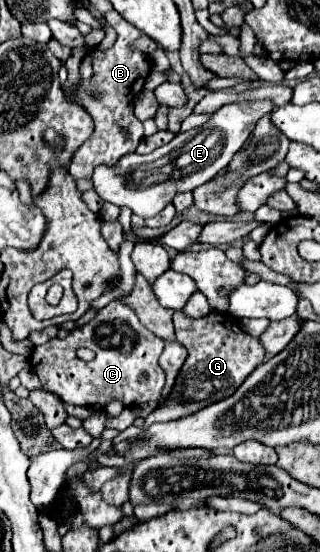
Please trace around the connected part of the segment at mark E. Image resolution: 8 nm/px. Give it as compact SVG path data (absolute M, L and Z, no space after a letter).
M263 99L263 101L241 101L241 103L223 105L223 107L219 107L211 115L211 119L203 127L175 135L175 139L171 143L155 149L149 155L131 153L131 155L121 157L121 161L117 161L117 165L113 165L113 167L101 167L101 165L97 165L97 169L93 171L93 177L91 177L93 179L93 185L95 185L95 193L103 201L107 201L107 203L113 203L113 205L119 205L119 207L123 203L125 207L133 209L133 213L139 215L139 217L143 217L143 219L153 217L167 203L171 203L171 199L177 193L181 193L181 191L193 191L195 187L199 187L199 185L207 183L209 179L213 179L221 169L225 169L229 165L229 161L233 159L233 155L237 153L237 149L241 149L241 145L249 139L251 131L255 129L255 123L263 115L269 115L273 109L275 109L275 103L269 101L269 99Z

